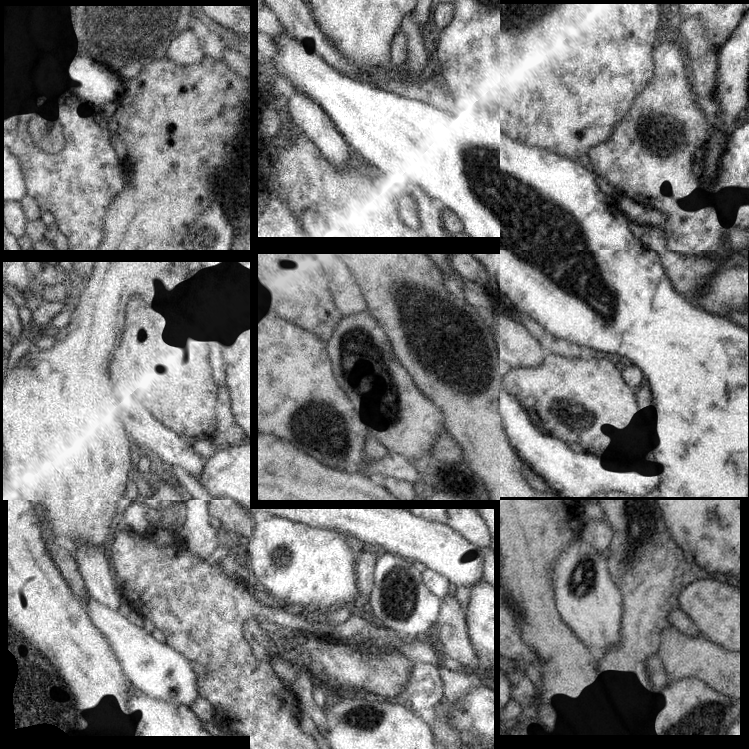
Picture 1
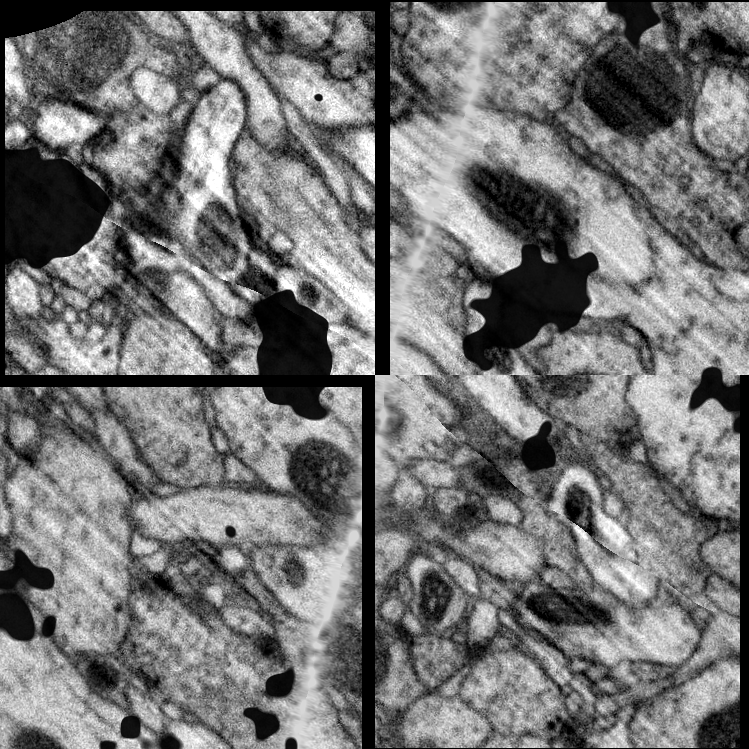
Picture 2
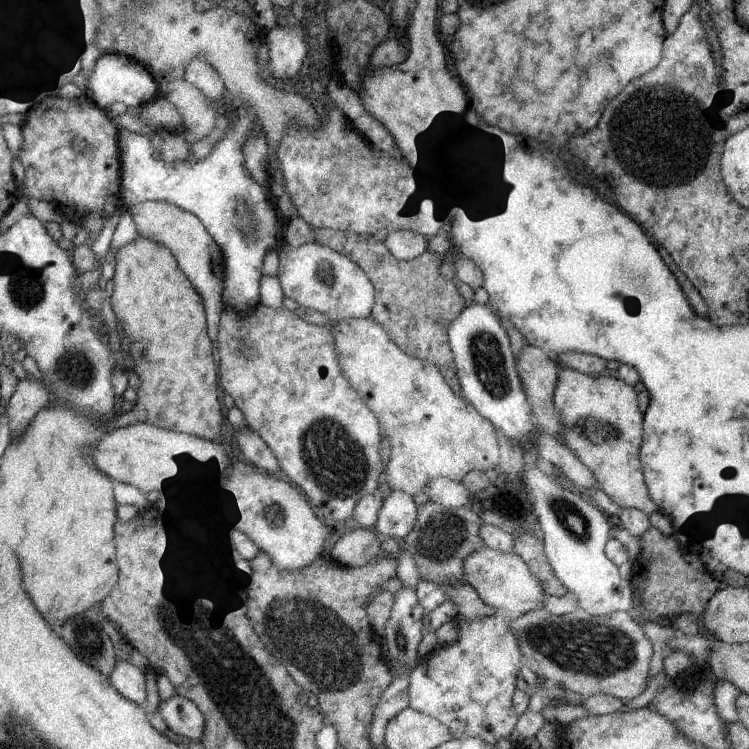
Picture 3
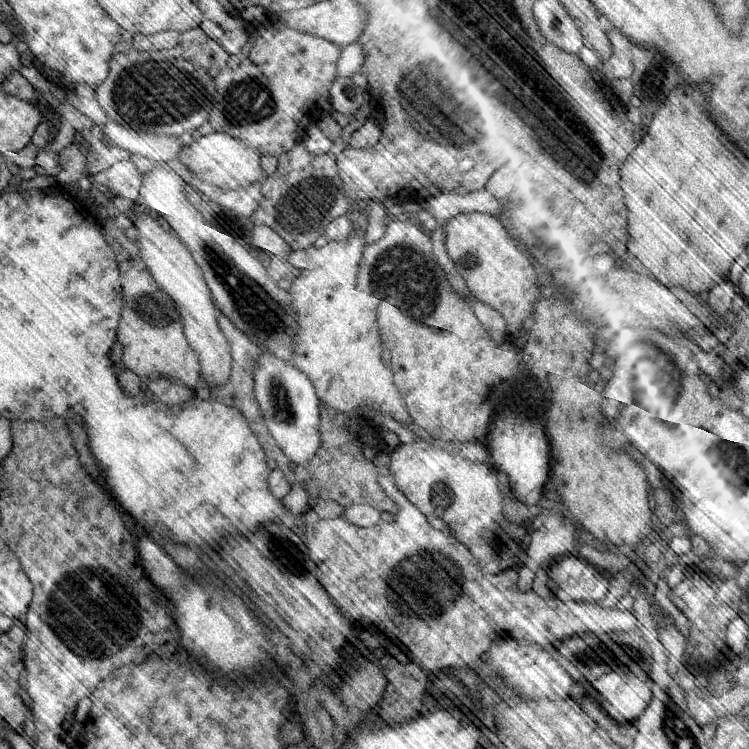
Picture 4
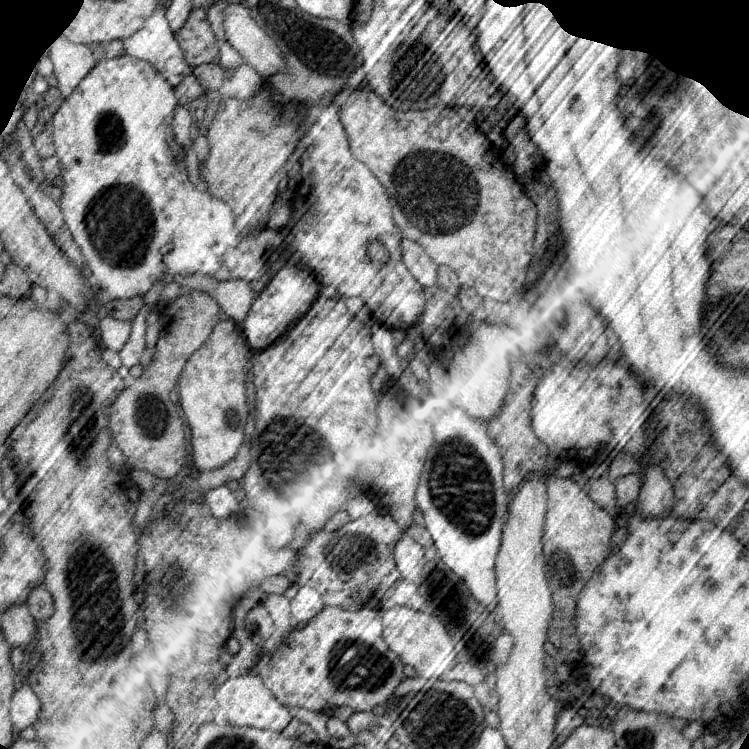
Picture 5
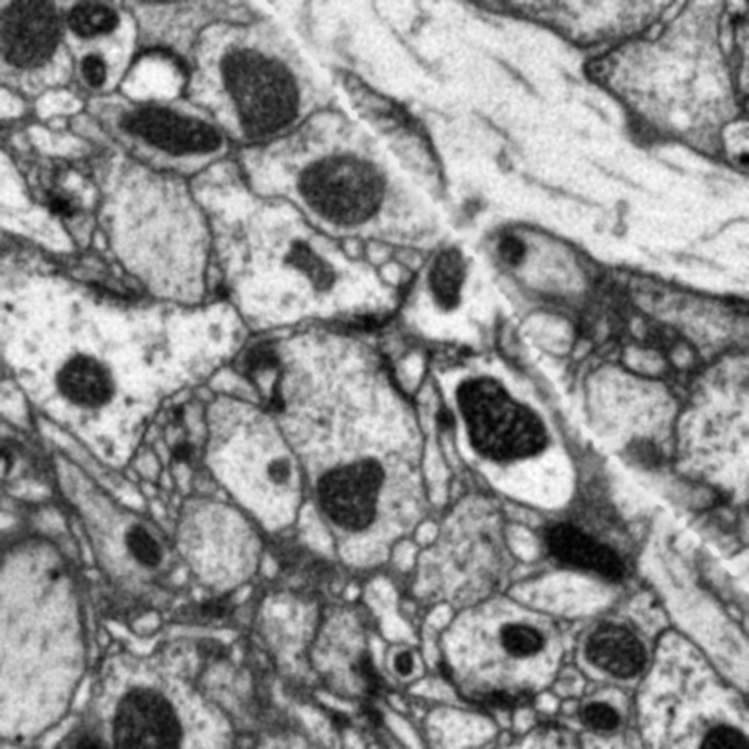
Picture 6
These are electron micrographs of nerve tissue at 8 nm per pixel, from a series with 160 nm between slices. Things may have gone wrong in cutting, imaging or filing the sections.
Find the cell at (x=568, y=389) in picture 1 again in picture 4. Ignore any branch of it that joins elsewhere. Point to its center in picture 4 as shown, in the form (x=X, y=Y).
(x=150, y=329)

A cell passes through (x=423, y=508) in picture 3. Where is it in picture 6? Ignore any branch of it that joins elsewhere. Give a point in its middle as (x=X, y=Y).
(x=470, y=561)

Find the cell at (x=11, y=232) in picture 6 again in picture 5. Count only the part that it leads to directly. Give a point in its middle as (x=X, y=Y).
(x=154, y=44)

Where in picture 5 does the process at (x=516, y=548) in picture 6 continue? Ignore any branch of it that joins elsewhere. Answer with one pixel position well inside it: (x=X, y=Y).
(x=409, y=557)

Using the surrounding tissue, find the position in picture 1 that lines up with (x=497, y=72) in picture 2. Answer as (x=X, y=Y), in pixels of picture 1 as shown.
(x=533, y=101)

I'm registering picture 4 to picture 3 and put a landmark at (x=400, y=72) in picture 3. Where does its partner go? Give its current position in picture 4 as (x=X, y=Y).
(x=353, y=687)

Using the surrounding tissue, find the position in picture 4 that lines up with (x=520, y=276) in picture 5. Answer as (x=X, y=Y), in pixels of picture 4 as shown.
(x=310, y=549)

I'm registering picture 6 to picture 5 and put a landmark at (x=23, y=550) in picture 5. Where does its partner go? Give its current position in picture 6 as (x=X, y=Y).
(x=173, y=707)

